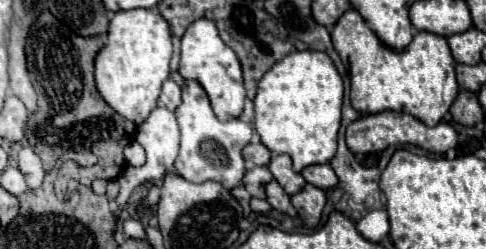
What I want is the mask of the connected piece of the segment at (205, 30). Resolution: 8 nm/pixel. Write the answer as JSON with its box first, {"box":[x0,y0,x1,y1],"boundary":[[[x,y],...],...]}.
{"box":[179,20,245,120],"boundary":[[[197,20],[195,24],[191,24],[191,28],[187,28],[181,40],[179,74],[183,78],[197,80],[205,88],[211,100],[211,108],[219,120],[233,120],[239,118],[239,114],[243,112],[245,88],[243,88],[243,70],[239,58],[235,56],[235,52],[231,52],[231,48],[227,48],[227,44],[223,44],[211,20]]]}

